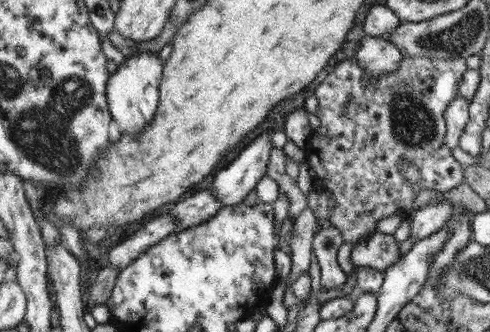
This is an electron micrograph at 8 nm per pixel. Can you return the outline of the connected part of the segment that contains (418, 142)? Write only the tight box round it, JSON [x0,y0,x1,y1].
[302,55,467,245]

